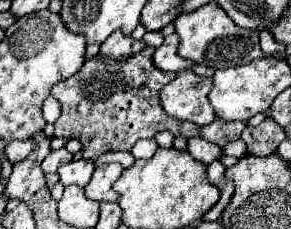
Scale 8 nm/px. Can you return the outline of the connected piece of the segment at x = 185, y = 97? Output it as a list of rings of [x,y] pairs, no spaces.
[[[192,69],[180,71],[178,77],[162,89],[162,107],[170,117],[176,117],[180,121],[210,125],[214,119],[218,119],[212,111],[212,105],[208,103],[210,89],[210,77],[198,77],[192,73]]]

